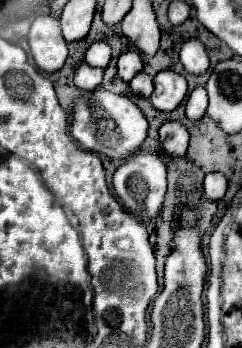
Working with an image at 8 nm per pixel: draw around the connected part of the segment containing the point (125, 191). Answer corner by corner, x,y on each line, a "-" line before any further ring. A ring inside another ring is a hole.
137,152
131,158
127,158
115,172
113,176
113,188
123,202
125,210
131,214
141,216
143,220
155,220
161,214
165,192
167,192
167,174
165,174
165,164
163,160
153,154
153,152

